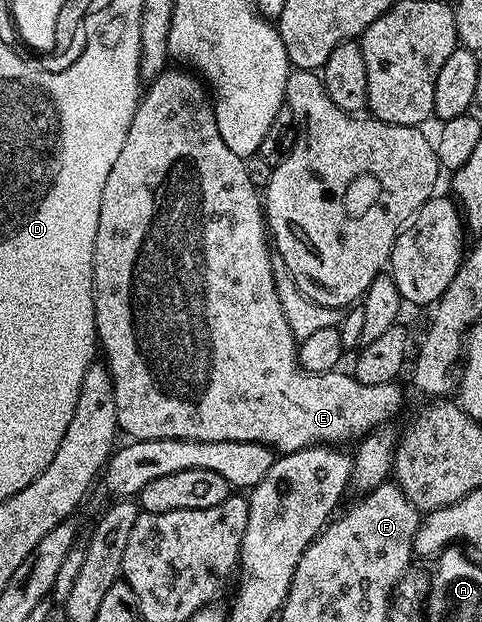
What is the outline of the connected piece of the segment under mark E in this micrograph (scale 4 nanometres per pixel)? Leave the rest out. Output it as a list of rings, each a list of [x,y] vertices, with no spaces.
[[[167,69],[167,70],[164,70],[164,71],[161,71],[161,72],[160,72],[160,73],[159,73],[159,74],[158,74],[158,75],[157,75],[157,77],[155,77],[155,79],[151,79],[151,80],[149,80],[149,83],[148,83],[148,86],[147,86],[147,87],[146,87],[146,88],[145,88],[145,91],[144,91],[144,94],[143,94],[143,95],[142,95],[142,96],[141,96],[141,98],[139,98],[139,100],[138,100],[138,108],[137,108],[137,109],[136,109],[136,113],[135,113],[135,114],[134,114],[134,116],[133,116],[133,117],[132,117],[132,121],[131,121],[131,122],[130,122],[130,128],[129,128],[129,129],[128,129],[128,137],[124,137],[124,146],[123,146],[123,147],[122,147],[122,148],[121,148],[121,149],[120,149],[120,154],[119,154],[119,155],[118,155],[118,156],[117,156],[117,157],[116,157],[116,162],[115,162],[115,163],[114,163],[114,164],[113,164],[113,165],[112,165],[112,169],[111,169],[111,170],[110,170],[110,172],[109,172],[109,173],[108,173],[108,177],[107,177],[107,178],[106,178],[106,180],[105,180],[105,181],[104,181],[104,189],[103,189],[103,190],[102,190],[102,196],[101,196],[101,197],[100,197],[100,221],[99,221],[99,222],[98,222],[98,228],[97,228],[97,229],[96,229],[96,245],[95,245],[95,246],[94,246],[94,324],[95,324],[95,325],[96,325],[96,329],[97,329],[97,330],[98,330],[98,347],[99,347],[99,348],[100,348],[100,351],[101,351],[101,354],[102,354],[102,351],[103,351],[103,353],[104,353],[104,354],[106,354],[106,359],[105,359],[105,358],[104,358],[104,366],[105,366],[105,367],[107,367],[107,368],[108,368],[108,370],[110,370],[110,376],[111,376],[111,377],[112,377],[112,389],[113,389],[113,390],[114,390],[114,392],[115,392],[115,393],[116,393],[116,421],[117,421],[117,422],[118,422],[118,430],[119,430],[119,432],[121,432],[121,434],[122,434],[122,435],[123,435],[123,436],[124,436],[124,435],[125,435],[125,434],[126,434],[126,437],[129,437],[129,438],[130,438],[130,439],[131,439],[131,440],[136,440],[136,439],[195,439],[195,440],[196,440],[196,441],[208,441],[208,442],[209,442],[209,443],[215,443],[215,442],[216,442],[216,441],[240,441],[240,442],[241,442],[241,443],[262,443],[262,444],[263,444],[263,445],[265,445],[265,447],[268,447],[268,448],[271,448],[271,449],[273,449],[273,450],[274,450],[274,451],[275,451],[275,452],[278,452],[278,453],[285,453],[285,452],[288,452],[288,451],[299,451],[299,450],[300,450],[300,449],[304,449],[304,448],[305,448],[305,447],[317,447],[317,446],[319,446],[319,445],[346,445],[346,444],[342,444],[342,443],[346,443],[346,442],[348,442],[348,441],[349,441],[349,439],[351,439],[351,441],[357,441],[357,440],[359,440],[359,439],[361,439],[361,438],[362,438],[362,436],[363,436],[363,435],[366,435],[366,434],[368,434],[368,433],[369,433],[369,431],[372,431],[372,430],[374,430],[374,428],[375,428],[375,427],[381,427],[381,426],[383,426],[383,423],[384,423],[384,421],[390,421],[390,418],[392,418],[392,417],[393,417],[393,415],[394,415],[394,414],[396,414],[396,413],[397,413],[397,411],[398,411],[398,410],[400,410],[400,409],[401,409],[401,407],[402,407],[402,391],[401,391],[401,389],[400,389],[400,388],[398,388],[398,386],[399,386],[399,384],[398,384],[398,383],[397,383],[397,382],[393,382],[393,383],[381,383],[381,384],[380,384],[380,385],[364,385],[364,384],[363,384],[363,383],[362,383],[362,382],[360,382],[360,380],[358,380],[358,379],[355,379],[355,378],[354,378],[354,376],[353,376],[353,374],[350,374],[350,373],[347,373],[347,372],[346,372],[346,375],[345,375],[345,373],[344,373],[344,372],[342,372],[342,369],[335,369],[335,370],[333,370],[333,371],[329,371],[329,372],[328,372],[328,373],[312,373],[312,372],[311,372],[311,371],[306,371],[306,370],[304,370],[304,369],[303,369],[303,367],[302,367],[302,366],[301,366],[301,365],[299,365],[299,363],[298,363],[298,343],[297,343],[297,342],[296,342],[296,340],[295,340],[295,338],[294,338],[294,335],[293,335],[293,333],[292,333],[292,329],[290,329],[290,328],[289,328],[289,325],[288,325],[288,321],[286,321],[286,320],[285,320],[285,317],[284,317],[284,311],[282,311],[282,309],[281,309],[281,305],[280,305],[280,297],[278,297],[278,296],[277,296],[277,281],[276,281],[276,279],[275,279],[275,275],[274,275],[274,271],[273,271],[273,263],[272,263],[272,260],[271,260],[271,258],[272,258],[272,249],[271,249],[271,246],[270,246],[270,245],[269,245],[269,244],[268,244],[268,228],[267,228],[267,225],[266,225],[266,216],[265,216],[265,214],[264,214],[264,203],[263,203],[263,200],[262,200],[262,199],[261,199],[261,198],[260,198],[260,191],[259,191],[259,188],[256,188],[256,187],[254,187],[254,186],[253,186],[253,185],[252,185],[252,182],[251,182],[251,178],[249,178],[249,177],[248,177],[248,172],[247,172],[247,170],[246,170],[246,168],[245,168],[245,163],[246,163],[246,160],[244,160],[244,159],[241,159],[241,158],[240,158],[240,157],[239,157],[239,156],[238,156],[238,155],[237,155],[237,154],[236,154],[236,153],[232,153],[232,149],[228,149],[228,145],[224,145],[224,137],[220,137],[220,129],[219,129],[219,128],[218,128],[218,126],[217,126],[217,125],[216,125],[216,117],[215,117],[215,116],[214,116],[214,104],[213,104],[213,102],[212,102],[212,99],[211,99],[211,96],[210,96],[210,95],[209,95],[209,94],[208,94],[208,91],[207,91],[207,88],[206,88],[206,87],[205,87],[205,86],[204,86],[204,83],[203,83],[203,80],[202,80],[202,79],[201,79],[201,78],[199,78],[199,76],[198,76],[198,75],[197,75],[197,74],[194,74],[194,73],[191,73],[191,72],[190,72],[190,71],[189,71],[189,70],[186,70],[186,69],[178,69],[178,70],[182,70],[182,71],[173,71],[173,69]]]

